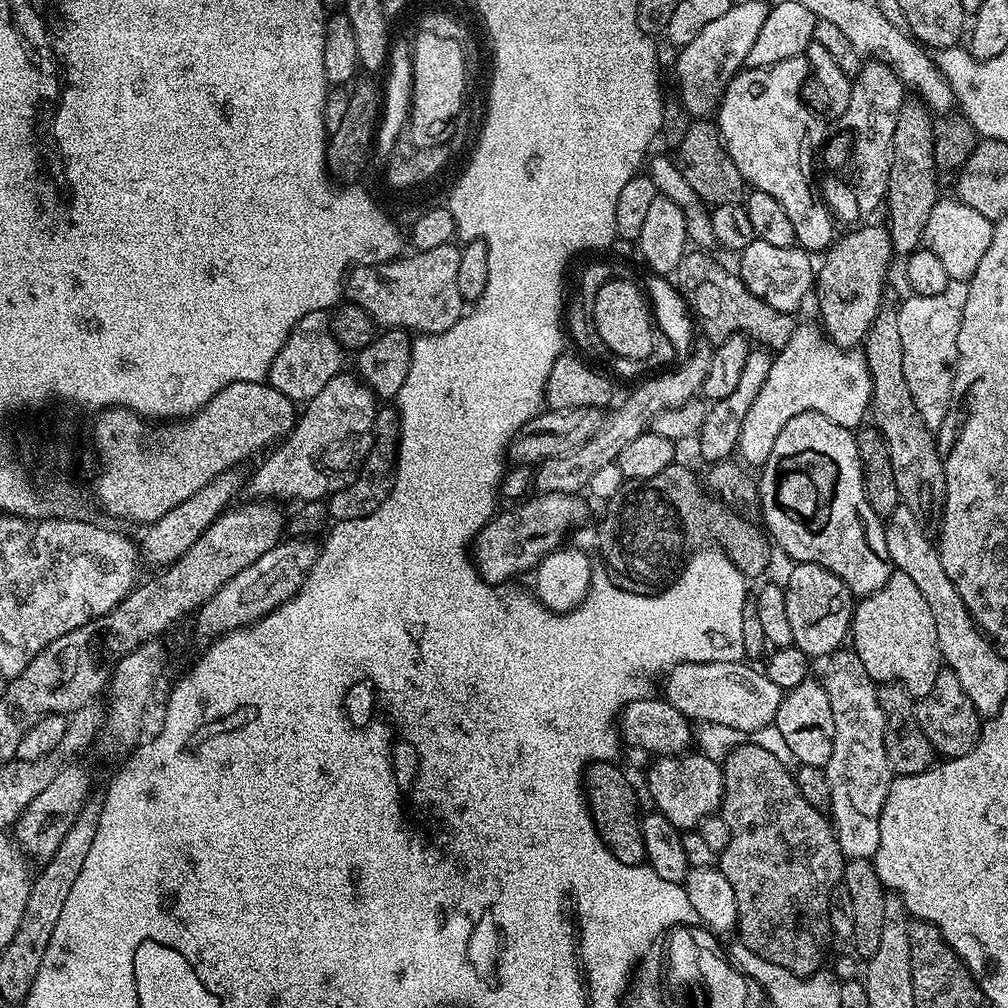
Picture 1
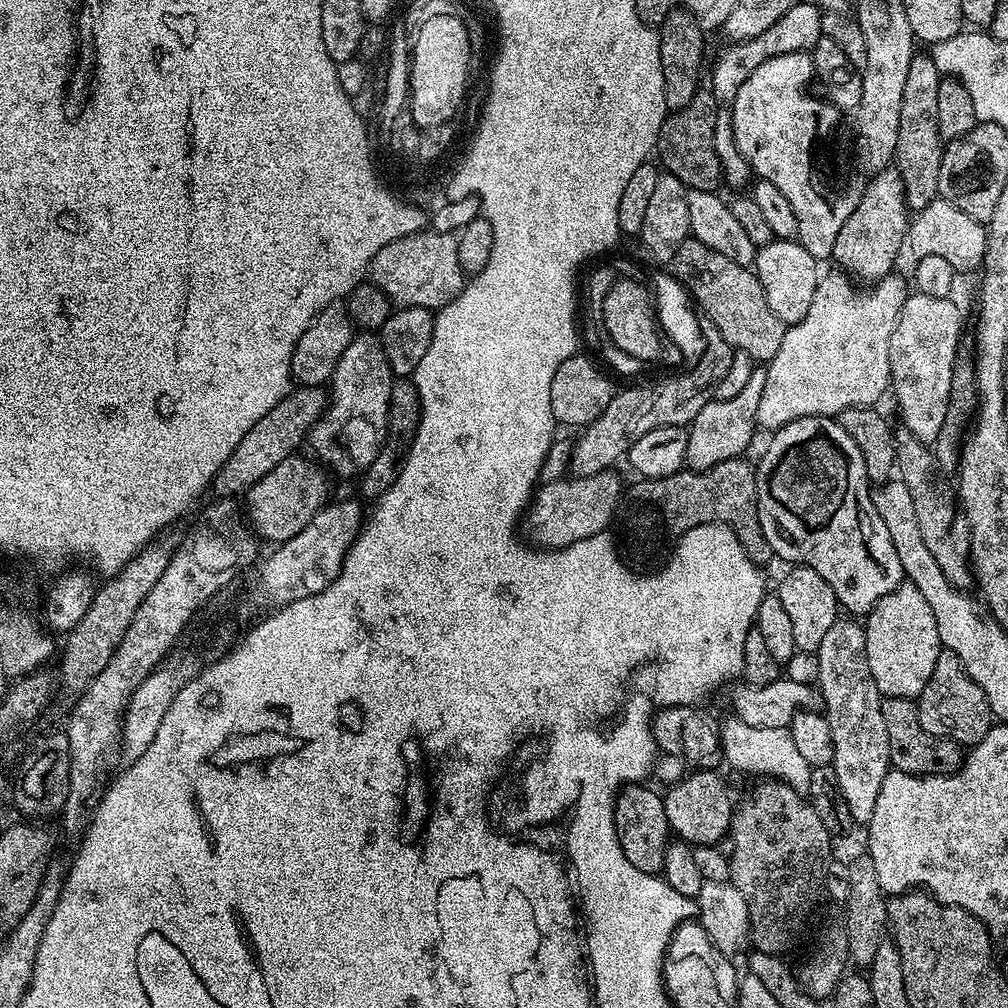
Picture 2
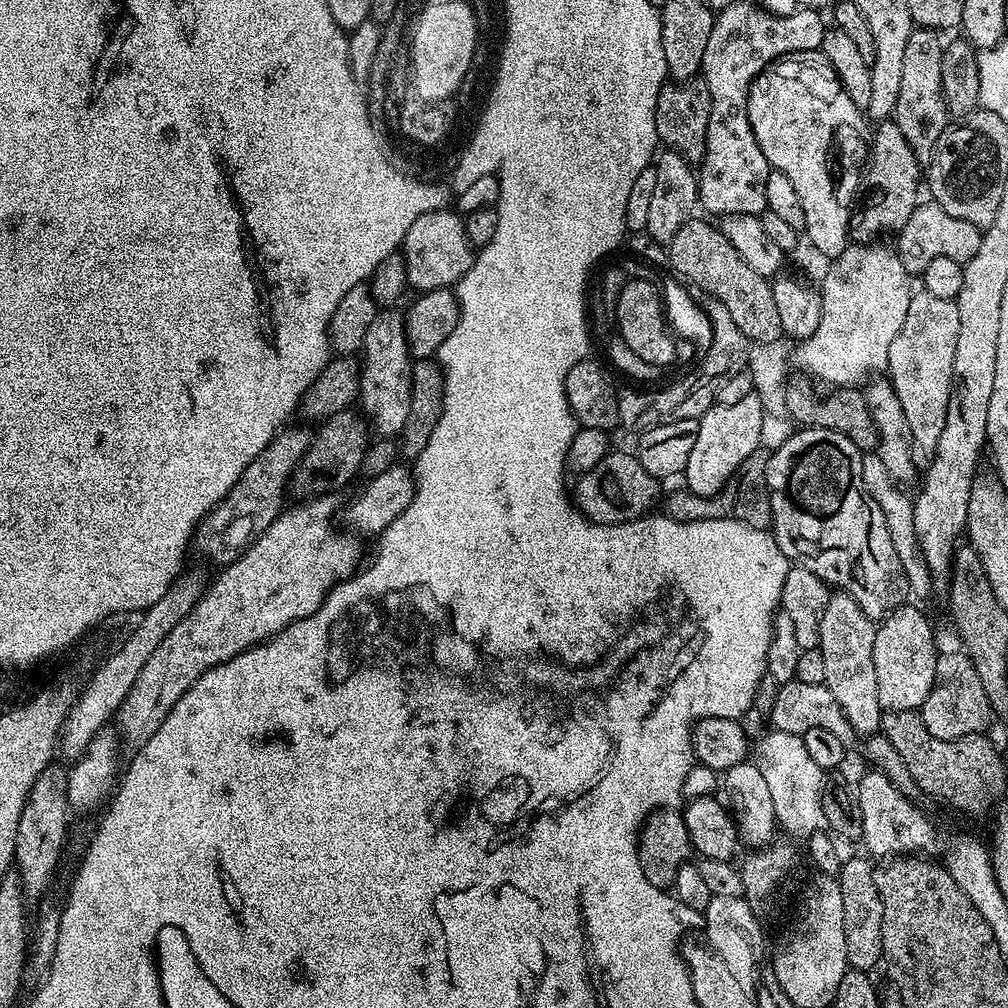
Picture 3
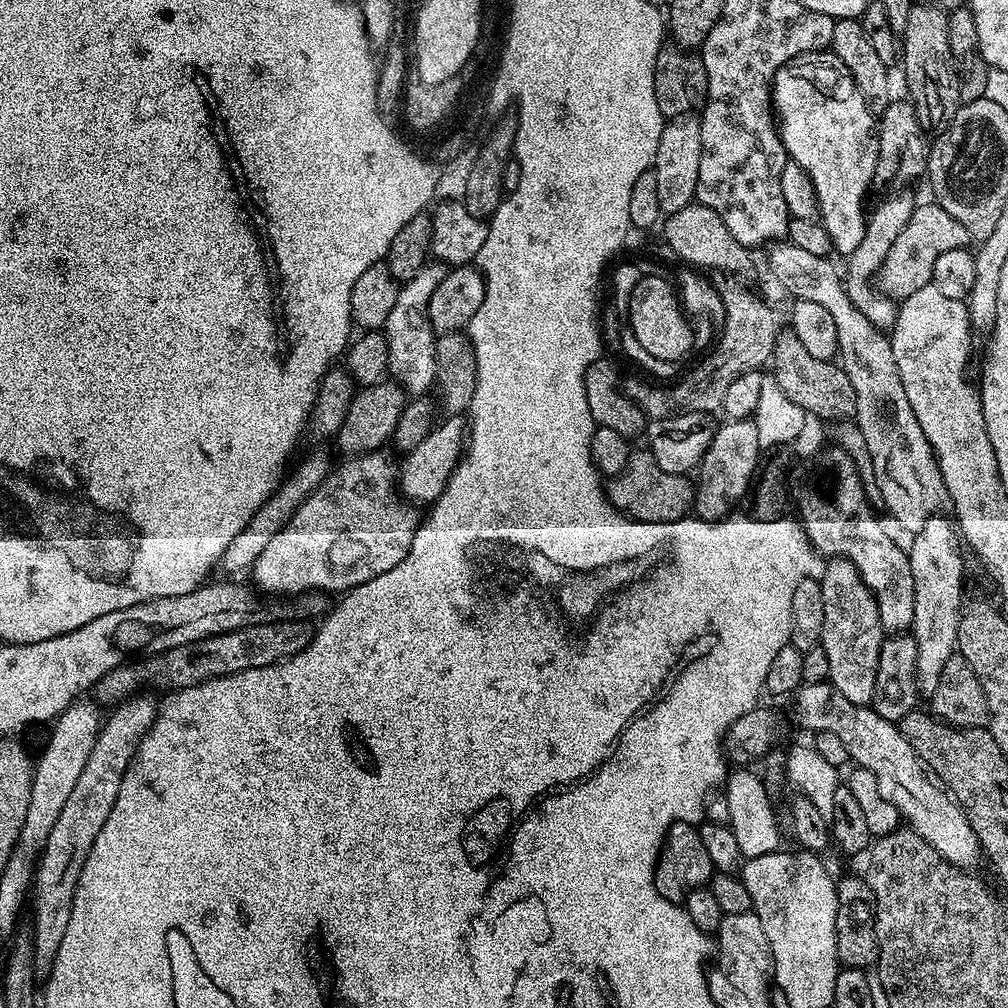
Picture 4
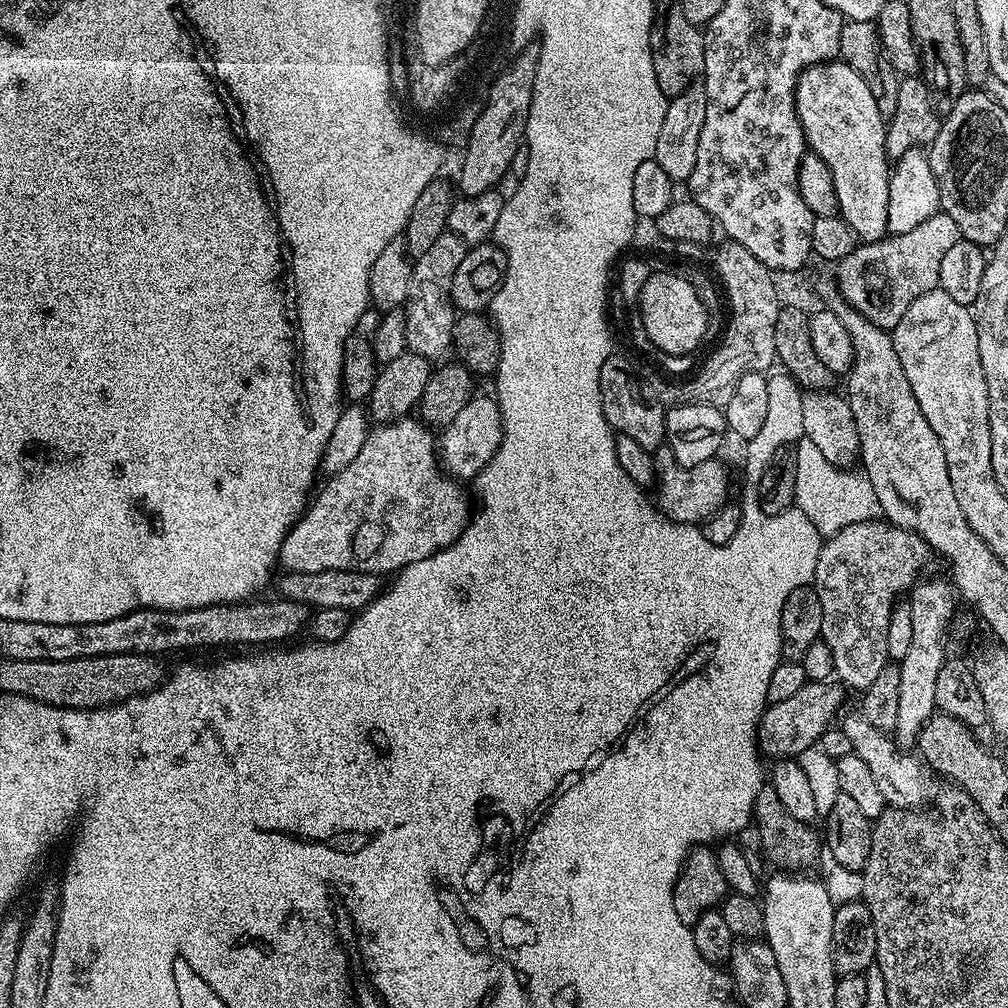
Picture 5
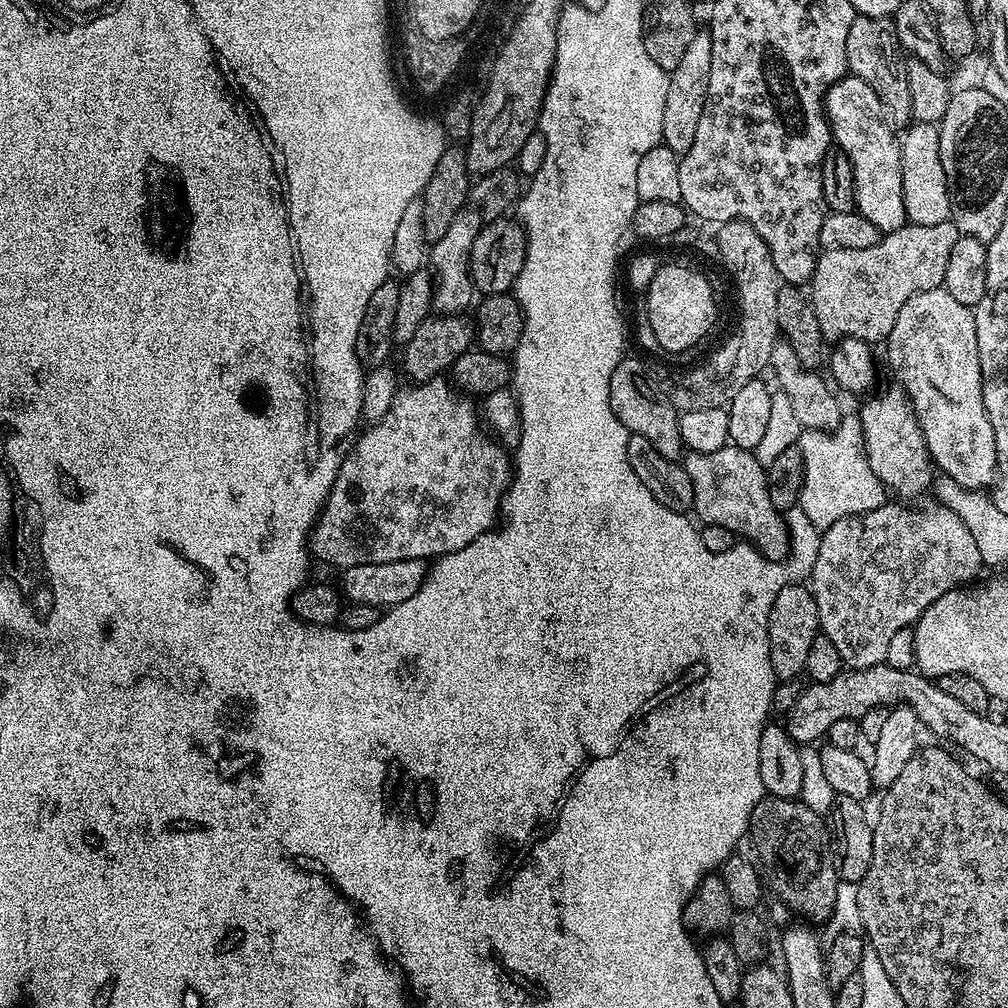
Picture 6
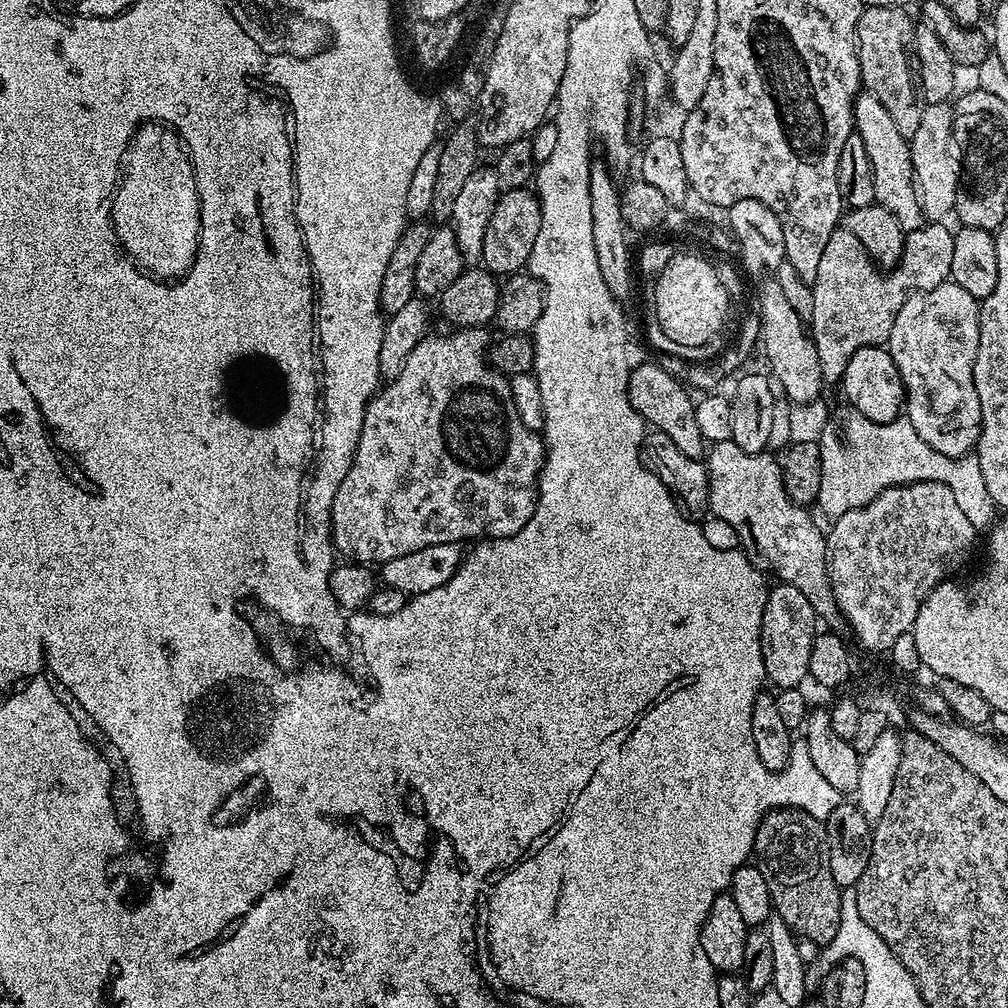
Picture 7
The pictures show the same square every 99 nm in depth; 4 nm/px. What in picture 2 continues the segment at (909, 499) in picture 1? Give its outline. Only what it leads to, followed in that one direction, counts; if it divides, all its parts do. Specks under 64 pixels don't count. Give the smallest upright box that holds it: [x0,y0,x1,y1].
[895,426,973,590]

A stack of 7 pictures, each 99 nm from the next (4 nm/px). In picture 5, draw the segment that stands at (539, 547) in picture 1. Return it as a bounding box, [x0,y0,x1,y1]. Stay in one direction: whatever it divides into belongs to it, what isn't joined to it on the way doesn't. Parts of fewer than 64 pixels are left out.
[654,450,728,526]

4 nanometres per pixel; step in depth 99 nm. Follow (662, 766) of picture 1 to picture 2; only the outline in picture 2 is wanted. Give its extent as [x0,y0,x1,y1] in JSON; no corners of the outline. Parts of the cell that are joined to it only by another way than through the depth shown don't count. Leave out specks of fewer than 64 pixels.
[663,770,734,845]

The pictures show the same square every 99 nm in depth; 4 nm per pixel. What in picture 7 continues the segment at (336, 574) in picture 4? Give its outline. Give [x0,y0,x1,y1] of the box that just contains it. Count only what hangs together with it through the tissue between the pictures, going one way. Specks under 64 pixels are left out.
[332,327,546,566]

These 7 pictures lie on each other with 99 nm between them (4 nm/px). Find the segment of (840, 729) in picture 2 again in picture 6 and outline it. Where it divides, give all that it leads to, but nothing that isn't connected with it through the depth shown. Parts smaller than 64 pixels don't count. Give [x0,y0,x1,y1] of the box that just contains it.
[810,502,984,668]

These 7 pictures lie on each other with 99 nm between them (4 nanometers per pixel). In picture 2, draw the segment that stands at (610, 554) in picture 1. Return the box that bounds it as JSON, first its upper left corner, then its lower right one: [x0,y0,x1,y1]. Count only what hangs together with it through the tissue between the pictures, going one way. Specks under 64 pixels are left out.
[618,458,773,566]

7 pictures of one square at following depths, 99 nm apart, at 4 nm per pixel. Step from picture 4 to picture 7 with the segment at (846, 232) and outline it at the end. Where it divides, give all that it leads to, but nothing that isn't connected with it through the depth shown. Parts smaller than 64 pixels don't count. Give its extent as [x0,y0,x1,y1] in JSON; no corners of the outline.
[854,90,926,233]

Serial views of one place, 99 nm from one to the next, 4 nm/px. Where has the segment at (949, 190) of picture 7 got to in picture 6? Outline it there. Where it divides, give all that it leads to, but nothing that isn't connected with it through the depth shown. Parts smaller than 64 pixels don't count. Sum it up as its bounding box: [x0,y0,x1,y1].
[900,123,952,226]

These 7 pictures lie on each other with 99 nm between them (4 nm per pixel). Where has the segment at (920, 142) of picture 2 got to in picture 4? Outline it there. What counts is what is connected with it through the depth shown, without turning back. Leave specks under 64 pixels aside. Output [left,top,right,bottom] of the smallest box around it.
[902,3,960,130]

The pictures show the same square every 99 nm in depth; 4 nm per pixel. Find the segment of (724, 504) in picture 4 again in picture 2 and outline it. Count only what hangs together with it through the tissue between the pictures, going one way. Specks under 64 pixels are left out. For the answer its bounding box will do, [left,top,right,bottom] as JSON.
[684,367,767,472]

